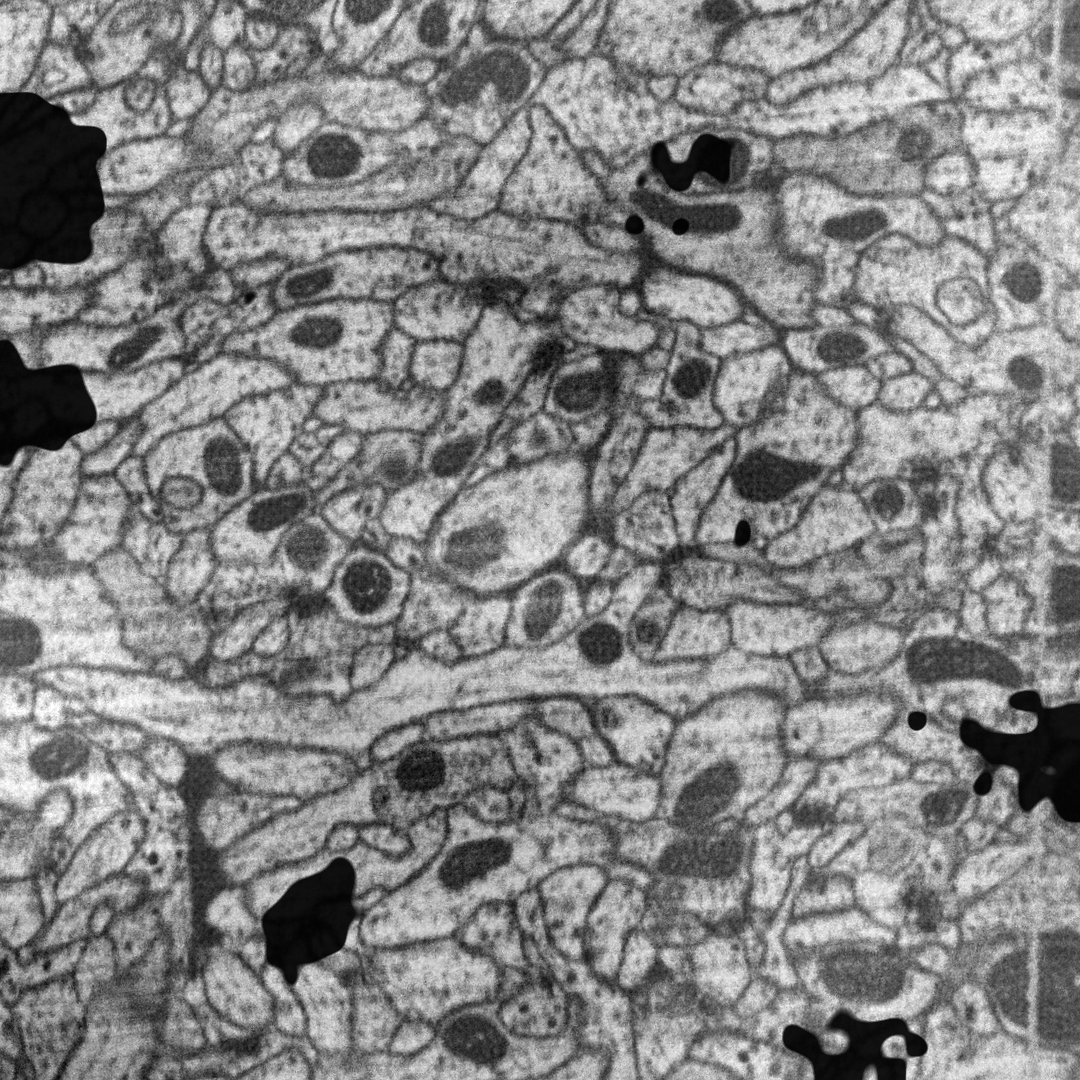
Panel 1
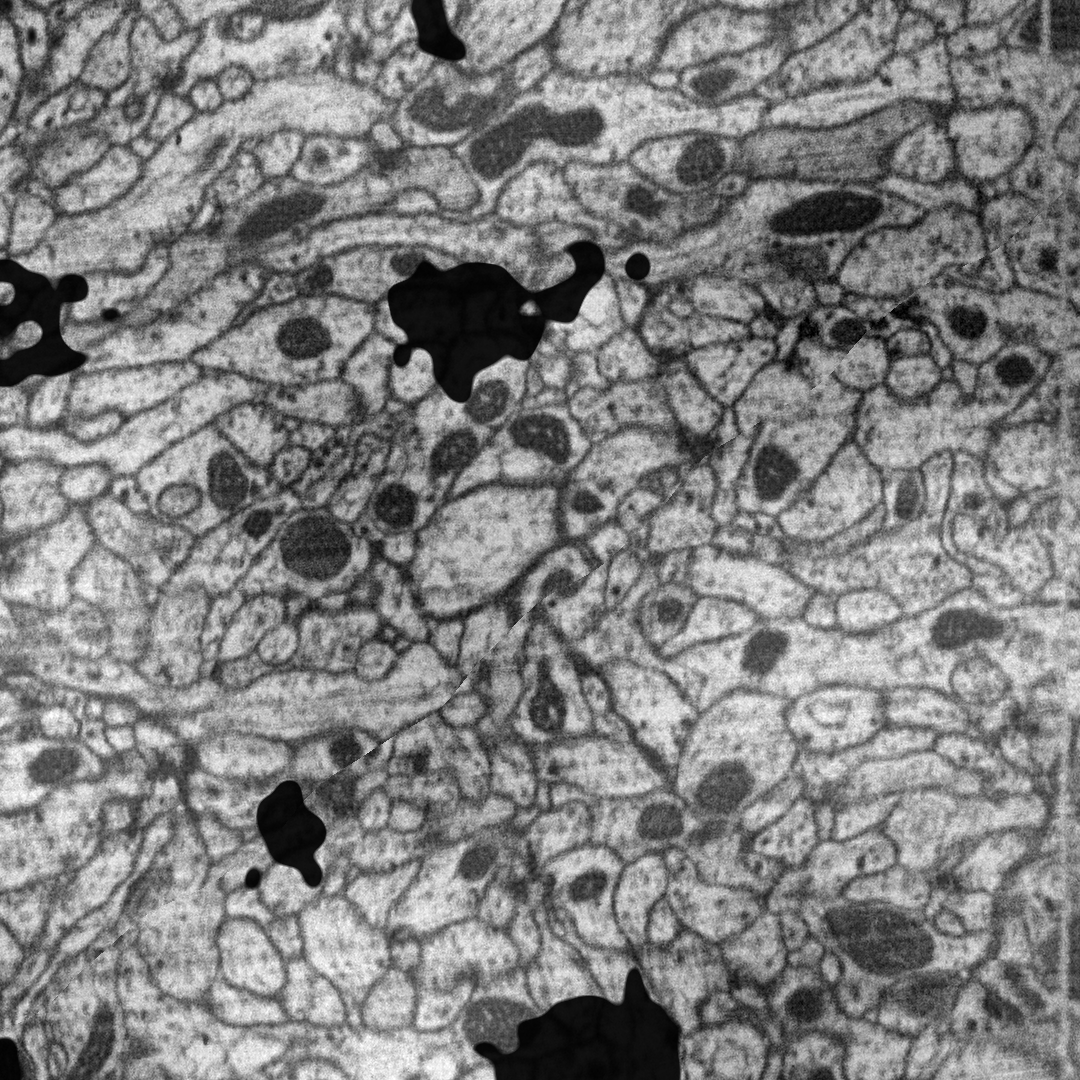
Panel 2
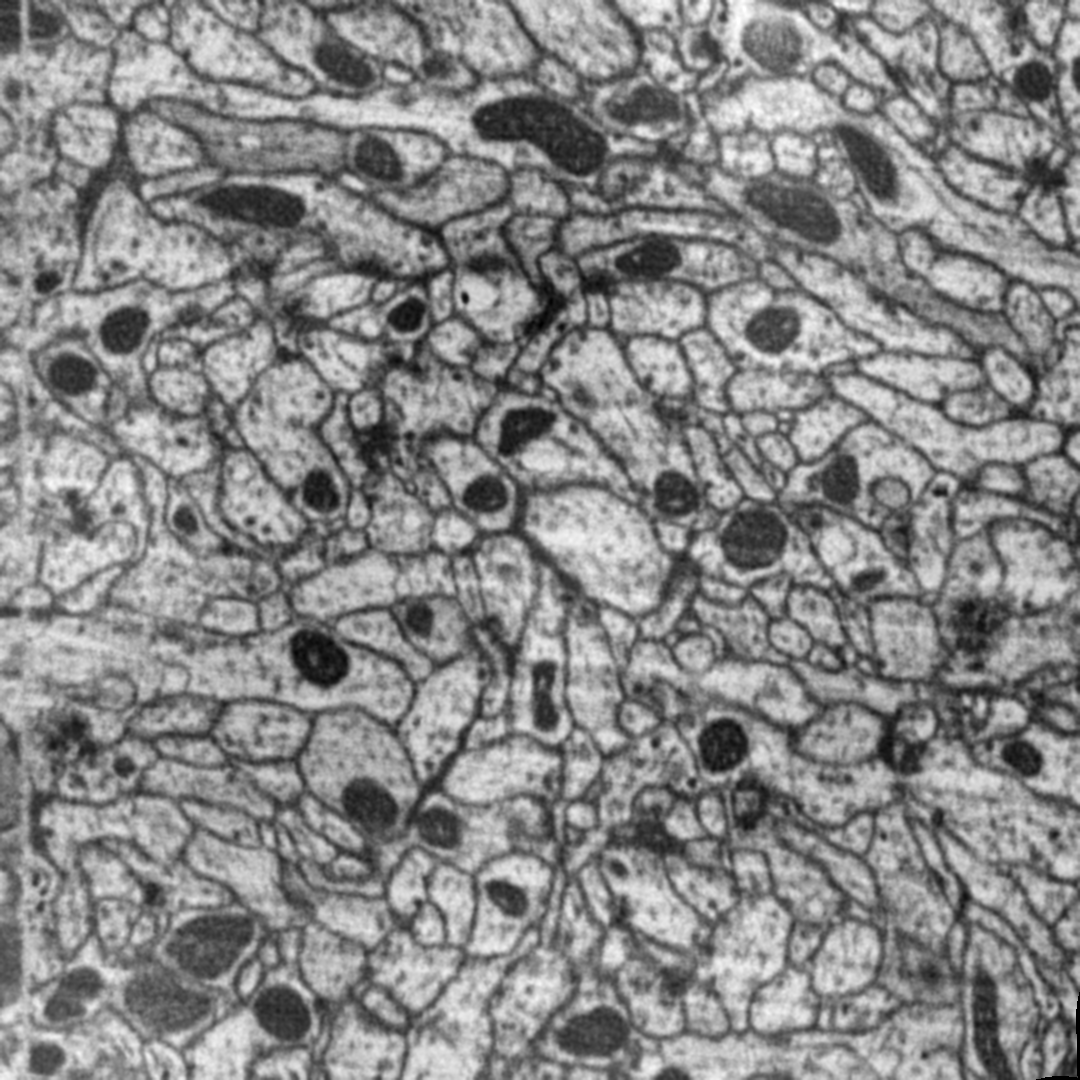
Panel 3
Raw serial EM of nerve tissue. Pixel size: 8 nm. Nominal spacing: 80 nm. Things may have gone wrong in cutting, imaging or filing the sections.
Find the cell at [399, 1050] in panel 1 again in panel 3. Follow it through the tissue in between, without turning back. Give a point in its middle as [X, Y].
[654, 996]

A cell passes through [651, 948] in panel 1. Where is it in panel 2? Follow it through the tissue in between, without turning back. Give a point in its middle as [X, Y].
[663, 927]

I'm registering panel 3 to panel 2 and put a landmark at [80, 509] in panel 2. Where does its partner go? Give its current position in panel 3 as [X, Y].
[989, 501]

